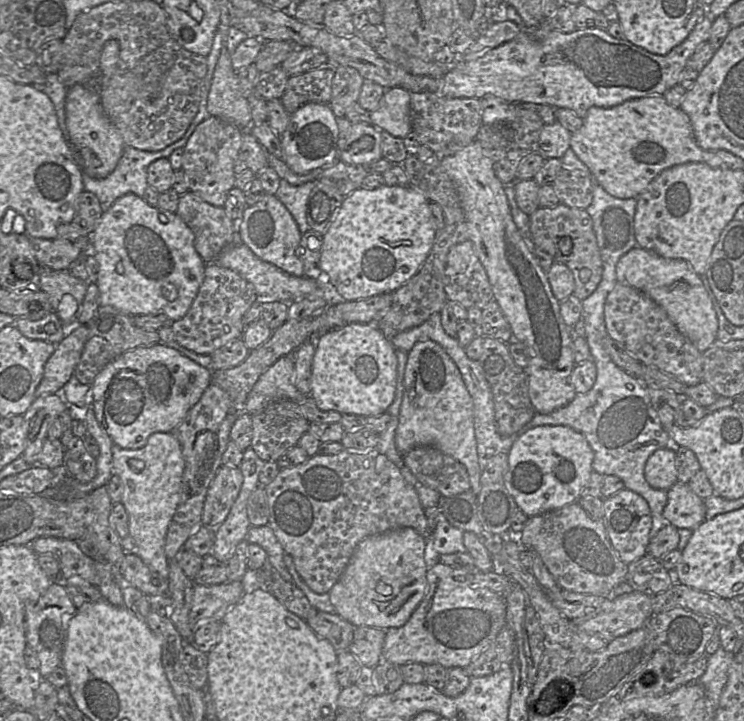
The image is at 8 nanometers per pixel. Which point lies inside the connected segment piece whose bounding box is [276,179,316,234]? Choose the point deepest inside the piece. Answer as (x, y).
(295, 198)

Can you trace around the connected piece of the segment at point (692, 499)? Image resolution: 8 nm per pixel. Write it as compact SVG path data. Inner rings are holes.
M678 481L667 490L667 503L663 516L668 524L678 529L694 530L706 520L704 500L687 484Z

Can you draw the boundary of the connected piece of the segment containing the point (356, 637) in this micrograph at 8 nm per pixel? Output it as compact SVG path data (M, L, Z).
M355 627L349 651L356 656L362 666L375 668L382 659L385 631L376 627Z

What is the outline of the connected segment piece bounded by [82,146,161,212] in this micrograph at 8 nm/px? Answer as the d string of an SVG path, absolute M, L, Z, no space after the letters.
M126 146L116 168L107 177L95 179L83 172L84 191L97 196L103 212L125 194L143 197L149 186L148 167L158 159L161 159L161 152Z

